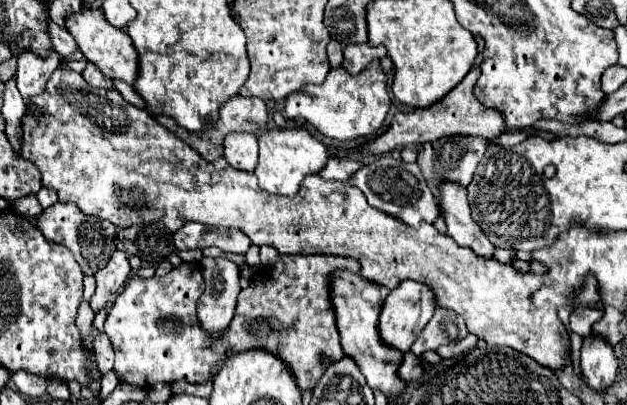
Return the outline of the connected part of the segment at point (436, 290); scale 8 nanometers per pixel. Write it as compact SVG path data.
M63 66L51 74L45 92L31 98L31 108L27 108L21 126L21 156L39 168L43 186L57 190L59 202L71 202L85 210L85 214L109 220L119 228L151 222L163 222L171 232L177 232L185 222L239 226L253 244L273 246L279 254L333 254L353 258L359 262L359 276L373 284L397 288L403 280L415 280L429 286L437 306L461 314L469 332L487 344L515 348L551 370L563 370L571 362L569 332L561 324L557 310L543 310L531 302L533 292L543 286L543 276L523 274L511 264L479 258L471 250L457 246L453 238L439 234L433 224L411 230L389 214L379 214L379 210L371 208L363 192L349 182L323 180L319 174L309 174L303 180L303 190L293 198L267 194L259 188L253 172L239 172L225 158L207 162L145 110L125 102L117 90L93 88L81 74Z

